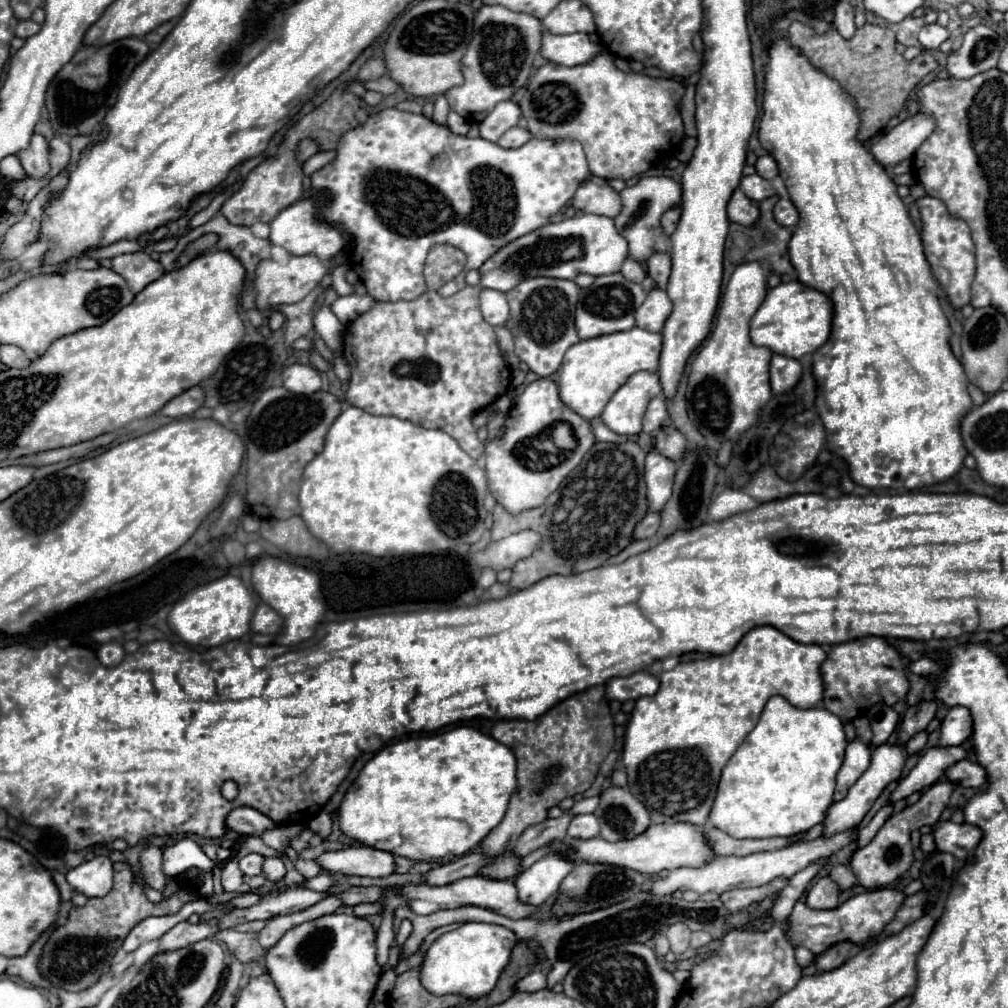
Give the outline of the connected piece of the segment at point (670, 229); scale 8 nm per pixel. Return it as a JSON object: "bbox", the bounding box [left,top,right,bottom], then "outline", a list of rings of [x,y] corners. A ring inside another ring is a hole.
{"bbox":[661,206,681,236],"outline":[[[677,206],[677,208],[671,208],[671,210],[667,210],[667,212],[663,214],[661,226],[663,226],[663,234],[665,234],[665,236],[671,236],[671,234],[675,232],[677,222],[679,222],[679,214],[681,214],[679,206]]]}

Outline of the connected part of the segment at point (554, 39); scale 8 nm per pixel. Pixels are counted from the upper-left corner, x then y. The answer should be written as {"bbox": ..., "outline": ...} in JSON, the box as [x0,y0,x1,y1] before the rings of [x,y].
{"bbox":[541,32,605,66],"outline":[[[549,32],[543,34],[541,54],[561,66],[587,64],[587,60],[599,52],[605,52],[605,46],[601,42],[593,42],[585,32],[575,32],[569,36],[555,36]]]}

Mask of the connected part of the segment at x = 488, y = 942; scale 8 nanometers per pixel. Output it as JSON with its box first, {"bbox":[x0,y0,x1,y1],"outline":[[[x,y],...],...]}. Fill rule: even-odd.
{"bbox":[421,922,515,998],"outline":[[[467,922],[461,928],[443,934],[431,944],[423,960],[421,984],[437,996],[461,994],[467,998],[481,998],[495,988],[499,974],[511,962],[511,950],[515,944],[515,932],[511,932],[505,926]]]}

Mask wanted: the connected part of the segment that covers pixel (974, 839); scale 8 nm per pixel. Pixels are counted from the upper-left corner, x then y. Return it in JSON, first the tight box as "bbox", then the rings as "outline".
{"bbox":[933,820,981,860],"outline":[[[939,820],[933,826],[933,838],[939,852],[953,854],[957,860],[963,860],[973,852],[981,840],[981,828],[973,824],[953,824],[951,820]]]}

